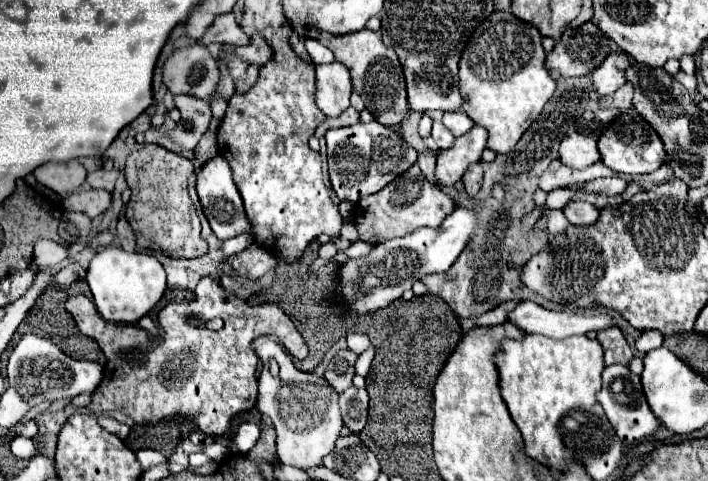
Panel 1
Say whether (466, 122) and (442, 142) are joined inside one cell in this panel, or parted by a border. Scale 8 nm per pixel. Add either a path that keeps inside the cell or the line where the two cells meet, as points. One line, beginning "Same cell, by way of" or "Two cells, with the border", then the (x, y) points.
Two cells, with the border (441, 122), (454, 134), (454, 137), (457, 138)

